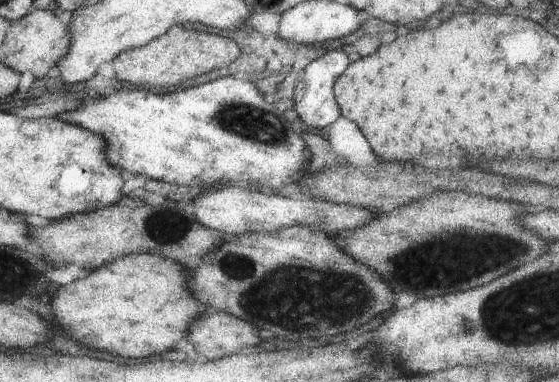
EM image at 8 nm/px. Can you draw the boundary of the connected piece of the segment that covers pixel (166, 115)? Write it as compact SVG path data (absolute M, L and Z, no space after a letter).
M228 75L218 80L206 82L205 84L178 90L178 92L169 94L152 94L152 92L147 92L147 89L144 88L142 90L118 89L113 94L98 100L98 102L92 102L86 97L78 96L81 104L73 111L62 113L57 117L64 122L77 124L78 126L84 127L86 130L102 136L107 144L105 147L105 157L112 166L134 172L134 174L144 174L148 179L152 178L172 184L184 184L194 188L194 191L212 187L230 187L234 182L244 182L244 184L256 182L260 187L272 186L272 188L282 188L286 186L286 184L292 184L292 182L296 183L301 178L302 174L308 173L307 164L310 154L306 149L304 141L298 136L300 130L298 130L298 132L293 131L293 121L291 116L288 116L285 112L286 106L280 101L266 103L262 95L259 88L252 81L249 81L248 79L238 79Z

